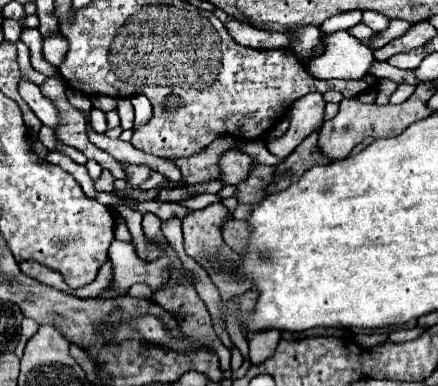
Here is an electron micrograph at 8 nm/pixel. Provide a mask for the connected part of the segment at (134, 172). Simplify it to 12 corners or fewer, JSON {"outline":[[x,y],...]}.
{"outline":[[126,165],[128,181],[142,185],[154,173],[148,165]]}

